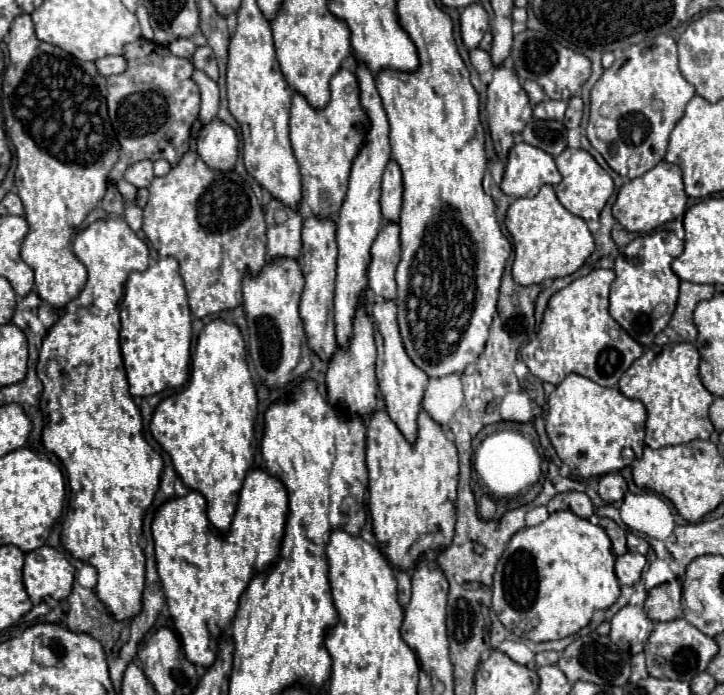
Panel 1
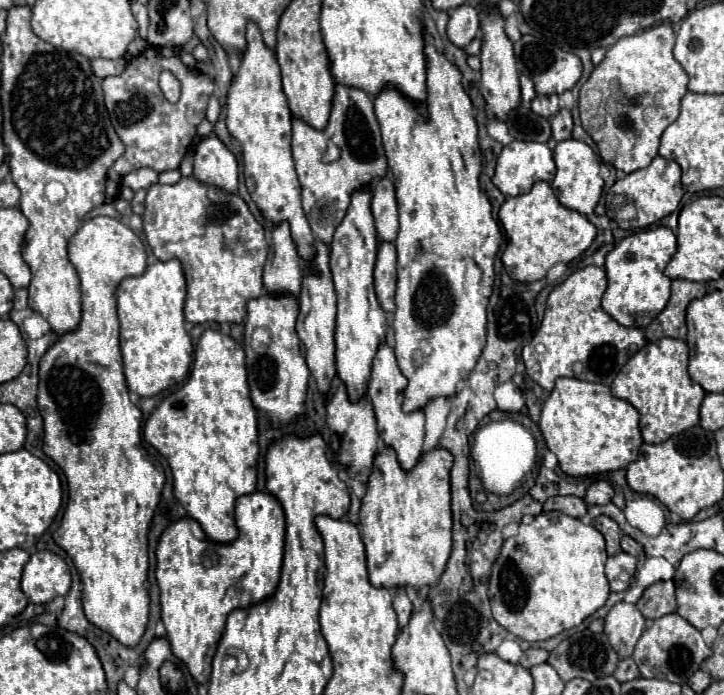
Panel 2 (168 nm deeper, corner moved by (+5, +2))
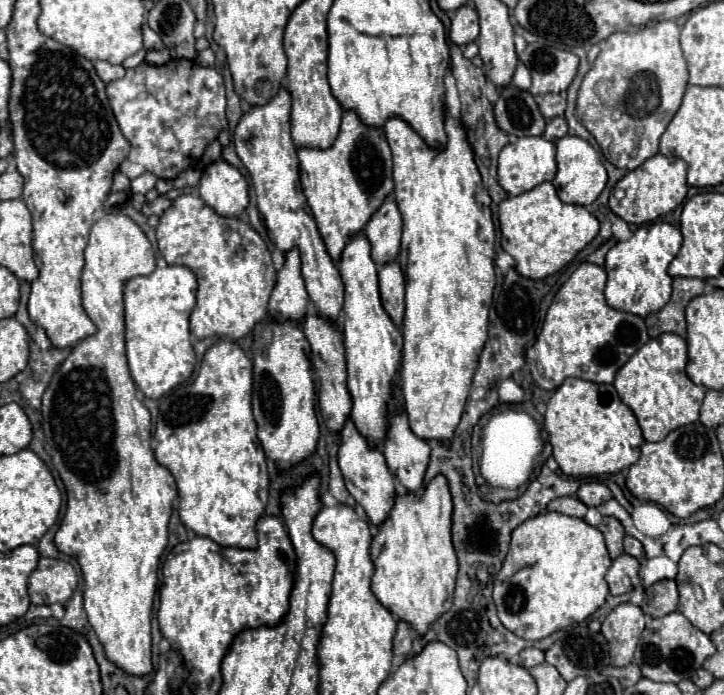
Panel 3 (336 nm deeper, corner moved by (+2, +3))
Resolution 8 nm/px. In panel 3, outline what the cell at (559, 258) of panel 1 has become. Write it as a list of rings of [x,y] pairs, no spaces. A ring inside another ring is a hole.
[[[542,182],[530,192],[502,200],[498,206],[498,222],[502,248],[516,260],[516,270],[532,280],[556,274],[598,234],[598,220],[584,206],[558,200],[552,182]]]

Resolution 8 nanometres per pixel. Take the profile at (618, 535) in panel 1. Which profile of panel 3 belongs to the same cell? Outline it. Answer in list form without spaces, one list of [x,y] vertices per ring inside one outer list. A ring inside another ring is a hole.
[[[604,518],[598,526],[598,530],[606,538],[606,546],[610,552],[610,558],[618,558],[622,554],[622,540],[624,540],[624,528],[616,518]]]

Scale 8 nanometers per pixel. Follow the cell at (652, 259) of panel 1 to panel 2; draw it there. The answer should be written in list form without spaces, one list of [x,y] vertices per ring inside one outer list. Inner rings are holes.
[[[651,227],[619,241],[605,259],[607,291],[603,309],[621,325],[645,331],[645,327],[665,309],[671,297],[671,279],[661,271],[671,261],[677,249],[677,239],[669,227]]]

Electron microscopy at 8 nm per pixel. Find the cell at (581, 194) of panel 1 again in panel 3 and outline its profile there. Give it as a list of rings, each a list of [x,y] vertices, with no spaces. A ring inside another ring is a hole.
[[[564,136],[562,140],[556,142],[556,150],[558,150],[556,152],[558,172],[552,184],[558,192],[558,198],[568,204],[582,204],[582,206],[592,204],[606,186],[606,168],[600,162],[598,152],[578,136]]]

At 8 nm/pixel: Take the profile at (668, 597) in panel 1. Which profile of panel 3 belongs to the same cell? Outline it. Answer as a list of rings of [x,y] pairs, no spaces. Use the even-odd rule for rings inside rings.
[[[660,580],[646,588],[646,596],[642,602],[644,614],[652,618],[666,616],[678,610],[678,588],[675,580]]]

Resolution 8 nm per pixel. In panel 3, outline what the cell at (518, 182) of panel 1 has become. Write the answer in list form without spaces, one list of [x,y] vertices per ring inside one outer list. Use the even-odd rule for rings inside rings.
[[[542,136],[518,138],[516,142],[502,148],[502,152],[499,154],[498,182],[512,196],[528,192],[542,182],[550,182],[550,180],[554,180],[554,176],[556,176],[556,146],[554,146],[554,142],[544,140]]]

